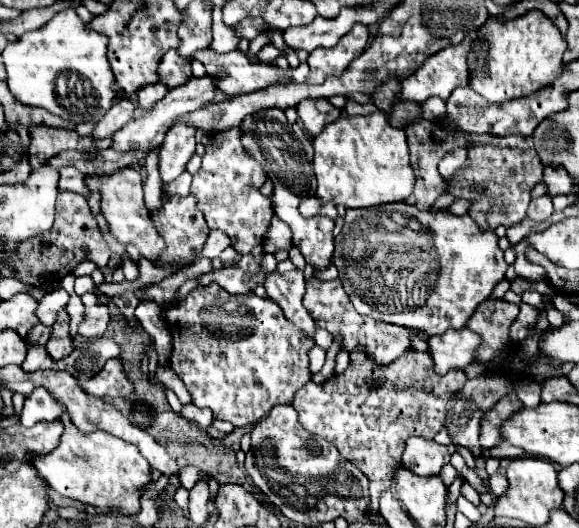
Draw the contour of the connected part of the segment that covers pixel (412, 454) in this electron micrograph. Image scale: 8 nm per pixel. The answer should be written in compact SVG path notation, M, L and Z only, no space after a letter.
M424 437L408 439L402 455L402 463L422 477L438 475L448 461L450 461L450 449Z

